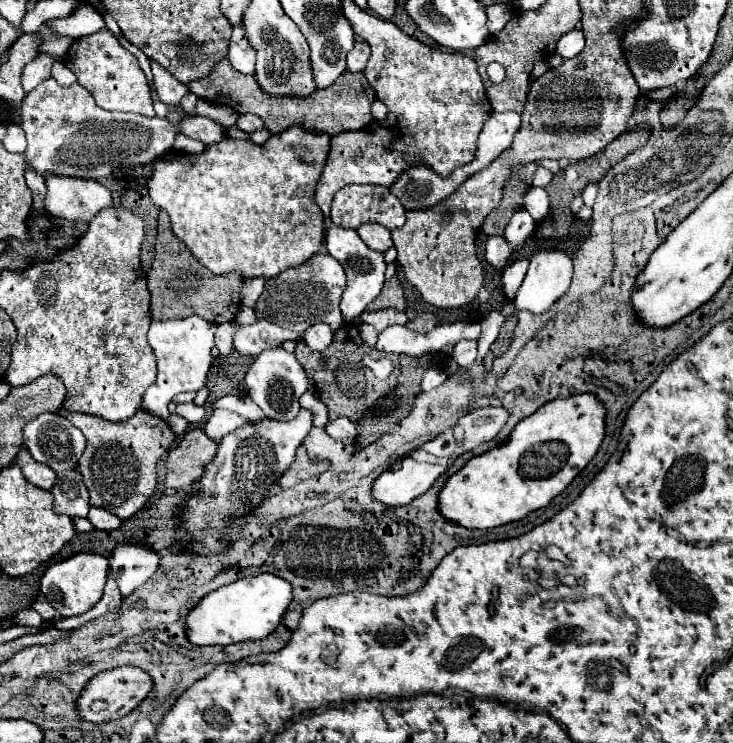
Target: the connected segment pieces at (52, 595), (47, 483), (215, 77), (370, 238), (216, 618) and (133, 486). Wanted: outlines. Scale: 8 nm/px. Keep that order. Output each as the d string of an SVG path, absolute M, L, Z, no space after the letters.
M74 554L54 566L50 566L42 578L40 592L56 608L60 616L78 616L88 612L104 594L104 584L108 576L108 560L100 554Z
M22 448L22 450L18 452L16 464L22 468L24 478L26 478L30 484L34 484L34 486L38 486L38 488L42 488L42 490L50 490L50 488L54 486L56 472L50 470L48 466L40 466L40 464L28 454L28 450Z
M220 60L212 72L200 80L194 80L186 84L190 92L194 92L198 98L214 102L214 104L226 104L230 106L236 114L256 114L262 118L264 128L268 132L280 134L292 124L302 124L304 128L310 130L322 130L328 132L330 136L340 134L340 132L350 132L350 130L362 130L372 122L370 106L374 102L374 90L364 78L362 72L344 72L332 86L324 90L316 90L306 98L270 98L260 90L256 80L252 76L236 72L228 60Z
M362 224L356 232L360 234L360 238L364 240L364 244L370 250L386 252L390 246L393 246L390 230L384 228L384 226L380 226L380 224Z
M260 574L236 580L202 598L186 616L188 640L196 646L228 646L244 640L260 640L274 632L288 604L292 602L292 586L274 576Z
M62 408L58 414L66 416L86 436L86 448L80 456L78 470L90 492L90 504L104 508L122 520L134 516L152 496L158 480L158 460L174 442L174 434L168 424L146 410L138 410L124 422L108 422L88 414L72 414Z

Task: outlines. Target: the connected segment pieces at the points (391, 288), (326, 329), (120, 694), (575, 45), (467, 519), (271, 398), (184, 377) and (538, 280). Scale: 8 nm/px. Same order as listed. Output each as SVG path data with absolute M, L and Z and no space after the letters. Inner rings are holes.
M396 276L384 284L382 292L372 300L372 304L368 304L366 310L370 312L370 310L380 310L380 308L396 308L396 310L406 308L404 290L402 290L402 284L398 282Z
M316 322L304 332L304 340L312 350L324 352L328 348L328 344L332 342L332 328L324 322Z
M122 666L122 668L112 668L112 670L104 670L100 674L96 674L80 692L78 700L76 700L76 710L78 710L78 718L82 722L90 722L90 724L100 724L100 722L110 722L110 720L118 720L122 716L126 716L128 712L132 712L150 692L152 688L152 678L134 666Z
M572 30L558 40L556 54L560 54L562 58L572 58L572 56L580 54L582 48L584 48L584 32L582 30Z
M574 394L566 400L552 400L532 416L524 418L508 436L508 440L480 456L470 458L456 474L448 478L438 494L438 512L452 524L486 530L514 520L522 520L526 514L544 508L554 496L558 496L592 460L604 438L604 406L592 394Z
M276 346L274 350L264 350L254 358L244 376L244 388L268 418L292 420L300 410L298 398L308 390L308 376L294 354L286 352L282 346Z
M188 316L188 318L178 318L178 320L152 320L146 338L156 356L158 378L156 378L154 386L150 390L146 390L146 398L148 398L148 392L152 392L152 396L154 396L154 392L186 392L186 390L202 388L202 384L206 382L206 376L208 376L208 368L212 366L210 350L214 348L214 334L217 328L217 324L206 322L200 316Z
M542 250L532 254L528 274L514 300L516 310L542 314L568 290L570 280L572 258L566 252Z

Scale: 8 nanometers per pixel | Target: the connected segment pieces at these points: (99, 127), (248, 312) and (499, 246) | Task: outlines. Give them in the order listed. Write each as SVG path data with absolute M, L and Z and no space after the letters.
M54 78L40 82L40 86L26 94L22 102L22 128L28 140L24 156L34 170L40 174L54 172L92 180L160 158L148 154L166 154L180 132L204 142L206 146L226 138L226 130L220 124L202 116L184 118L178 124L172 124L158 116L148 118L142 114L102 110L86 88L80 84L62 88L58 82L54 82Z
M242 305L240 310L235 318L235 321L240 325L250 325L257 321L258 318L252 308Z
M492 236L492 238L488 238L484 258L486 258L486 262L490 266L502 270L508 264L508 260L510 260L512 254L514 254L514 248L506 242L504 236Z

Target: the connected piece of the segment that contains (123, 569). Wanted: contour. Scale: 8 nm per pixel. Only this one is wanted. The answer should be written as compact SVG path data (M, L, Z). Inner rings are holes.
M124 544L116 546L110 558L110 572L116 578L122 596L132 594L140 588L156 570L160 554L144 544Z

